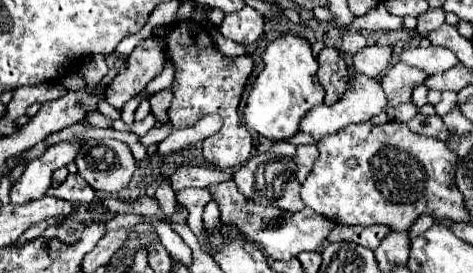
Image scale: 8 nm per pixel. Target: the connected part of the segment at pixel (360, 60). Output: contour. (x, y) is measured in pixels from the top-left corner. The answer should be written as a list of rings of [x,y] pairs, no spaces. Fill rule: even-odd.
[[[365,46],[365,50],[359,50],[353,56],[353,70],[357,74],[365,74],[371,78],[377,78],[383,74],[391,62],[391,46]]]

